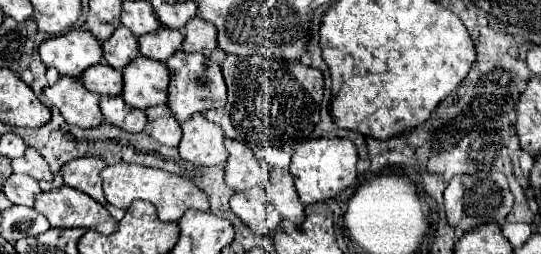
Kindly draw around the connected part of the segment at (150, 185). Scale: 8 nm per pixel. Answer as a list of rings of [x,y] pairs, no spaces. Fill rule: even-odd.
[[[120,162],[120,164],[112,164],[112,166],[106,166],[102,172],[102,182],[104,182],[104,194],[106,194],[106,200],[112,204],[112,206],[118,206],[122,210],[128,210],[128,206],[134,202],[134,200],[146,200],[146,202],[152,202],[158,210],[158,218],[162,222],[174,222],[178,220],[188,208],[198,208],[202,212],[206,212],[210,206],[208,206],[208,198],[206,194],[194,184],[190,182],[188,178],[184,176],[176,176],[176,174],[170,174],[166,170],[156,170],[156,168],[144,168],[144,166],[138,166],[138,164],[126,164],[126,162]]]

